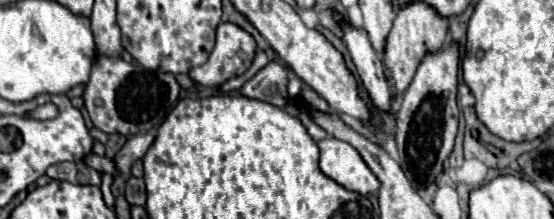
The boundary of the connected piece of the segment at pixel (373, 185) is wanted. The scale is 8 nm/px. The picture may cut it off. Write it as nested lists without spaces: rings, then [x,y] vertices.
[[[327,136],[325,140],[319,140],[317,146],[321,152],[321,172],[335,180],[339,186],[363,196],[379,190],[379,180],[349,142]]]

